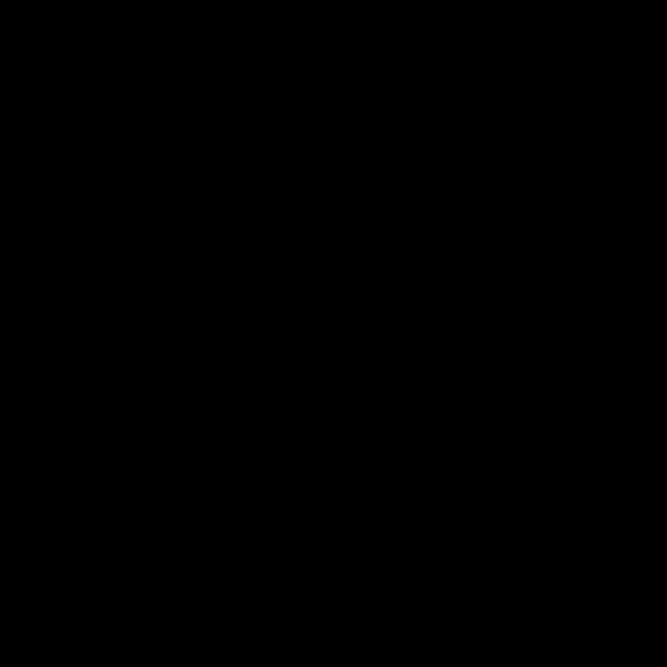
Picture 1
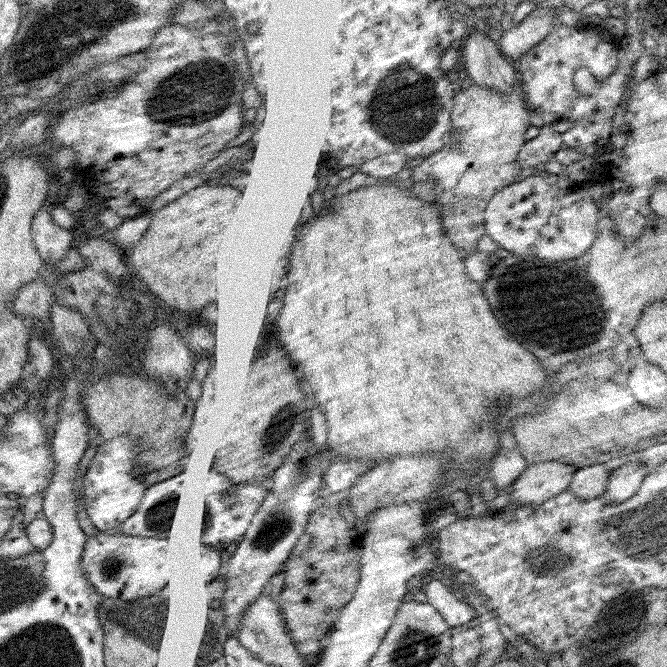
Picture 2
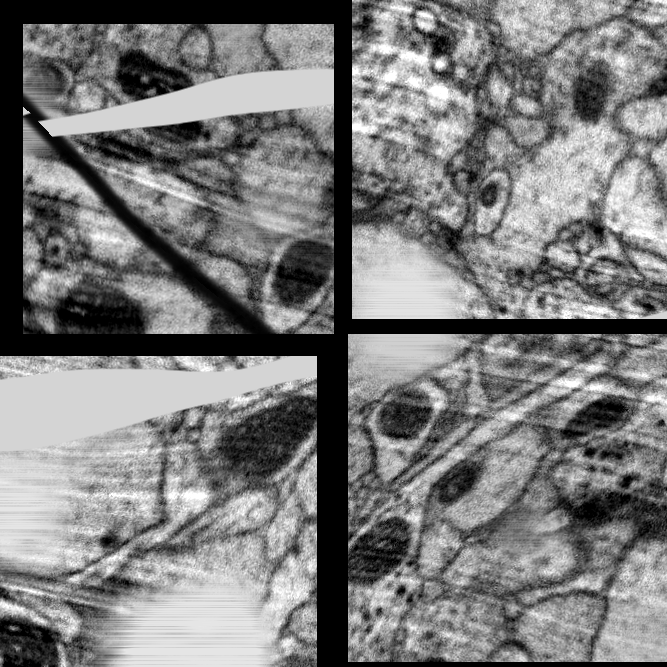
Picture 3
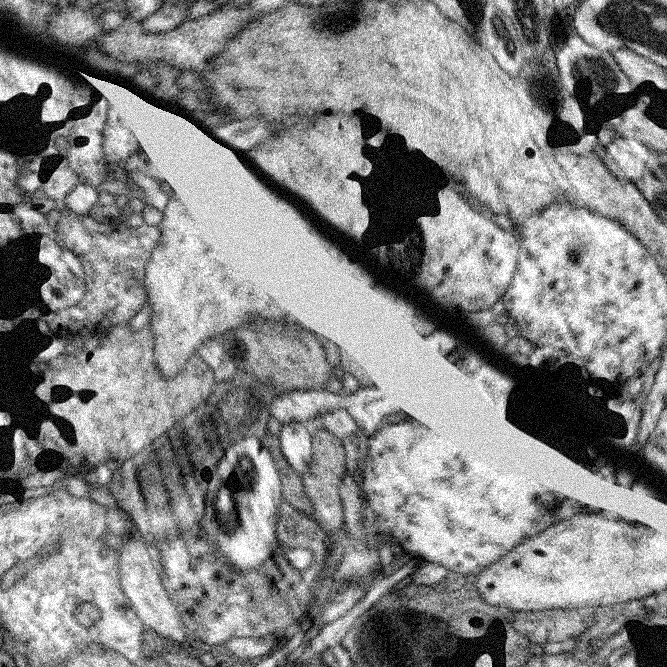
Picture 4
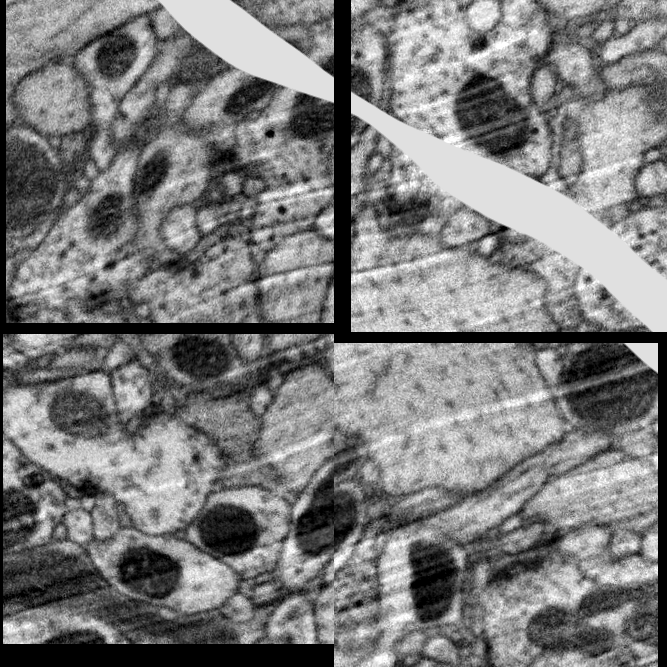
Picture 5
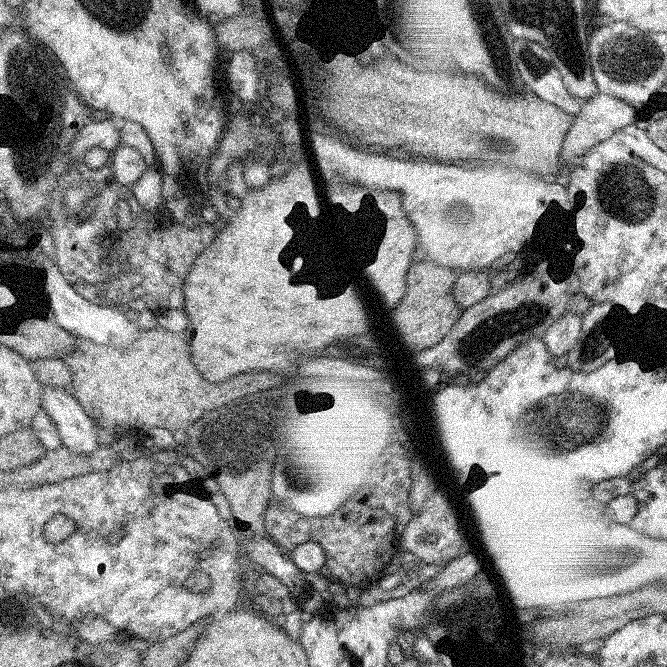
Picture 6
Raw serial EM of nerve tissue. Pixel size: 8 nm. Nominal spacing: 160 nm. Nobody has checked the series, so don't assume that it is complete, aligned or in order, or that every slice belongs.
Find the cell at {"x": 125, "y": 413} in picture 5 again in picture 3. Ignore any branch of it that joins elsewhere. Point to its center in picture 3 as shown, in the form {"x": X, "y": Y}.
{"x": 87, "y": 101}

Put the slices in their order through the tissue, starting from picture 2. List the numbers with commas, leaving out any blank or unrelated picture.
2, 5, 3, 6, 4

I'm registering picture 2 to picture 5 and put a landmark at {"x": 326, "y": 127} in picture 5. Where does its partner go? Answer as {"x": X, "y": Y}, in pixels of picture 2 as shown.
{"x": 207, "y": 111}

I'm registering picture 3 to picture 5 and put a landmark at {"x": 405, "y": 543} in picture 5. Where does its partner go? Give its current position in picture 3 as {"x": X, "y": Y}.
{"x": 1, "y": 632}

